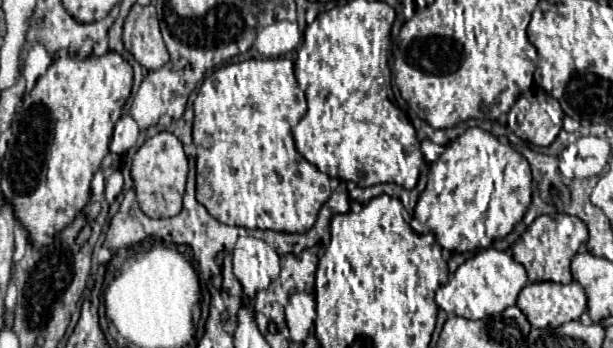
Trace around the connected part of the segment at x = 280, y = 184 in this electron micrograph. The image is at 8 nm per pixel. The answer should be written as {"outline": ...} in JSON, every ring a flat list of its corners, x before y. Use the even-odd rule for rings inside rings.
{"outline":[[252,58,246,62,238,62,238,64,228,64,204,80,204,84,200,86,200,92,196,96,196,102,194,102,192,138,198,148,198,154,196,154,196,200,210,212,210,216,214,216,218,222,230,224,230,226,242,226,242,228,250,228,250,230,260,228,260,230,274,230,274,232,288,232,288,234,308,232,314,226,322,204,332,194,332,188,330,188,330,178,326,174,322,174,320,170,316,170,316,166,312,166,304,156,300,156,294,146,292,128,300,122,300,118,304,114,306,114,306,98,304,98,304,92,296,84,294,64,288,58,266,58,266,60]]}

